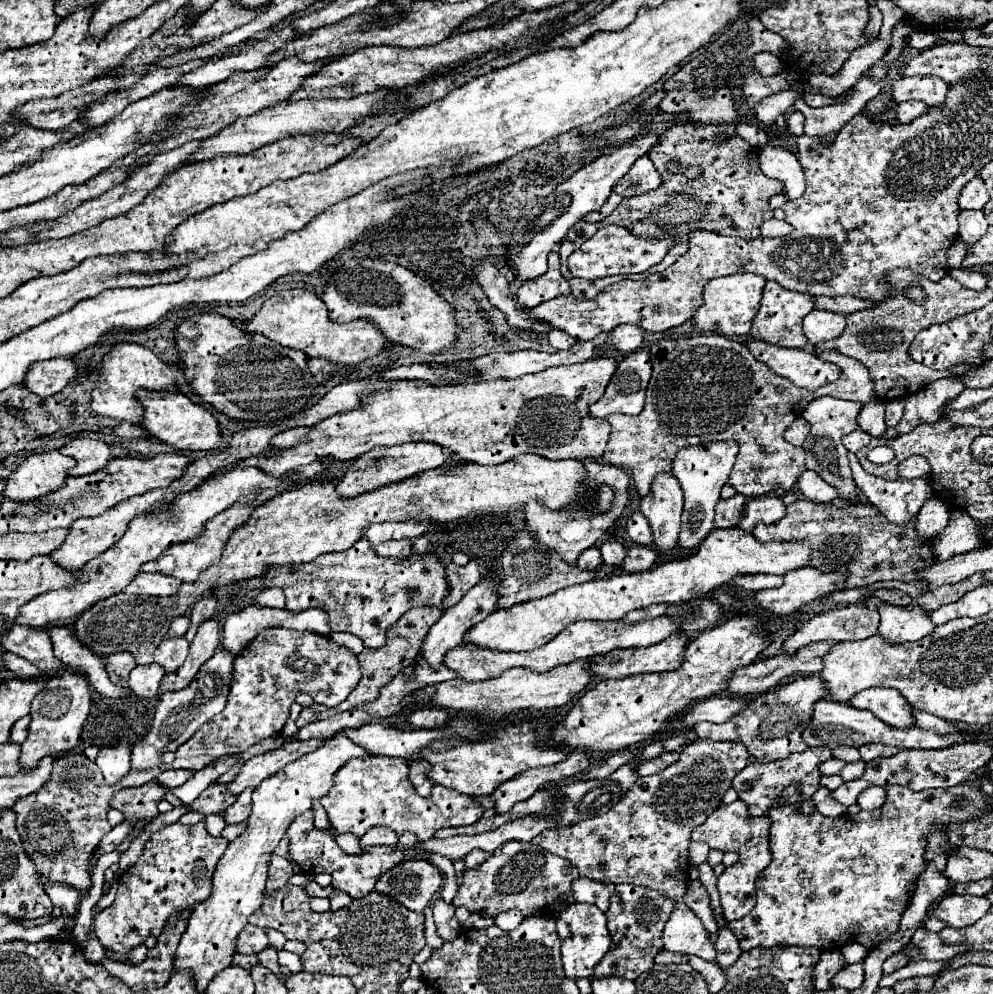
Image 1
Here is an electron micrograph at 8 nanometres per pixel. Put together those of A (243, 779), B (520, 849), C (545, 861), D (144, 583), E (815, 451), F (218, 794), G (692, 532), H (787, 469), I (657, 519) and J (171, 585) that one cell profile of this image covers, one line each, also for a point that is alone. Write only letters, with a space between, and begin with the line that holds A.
A
B C
D J
E
F
G
H
I

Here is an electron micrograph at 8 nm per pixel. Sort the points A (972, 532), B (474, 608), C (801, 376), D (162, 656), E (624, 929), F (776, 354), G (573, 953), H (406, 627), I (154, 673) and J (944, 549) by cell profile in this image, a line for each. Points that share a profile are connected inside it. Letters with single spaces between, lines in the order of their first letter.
A J
B
C F
D
E
G
H
I

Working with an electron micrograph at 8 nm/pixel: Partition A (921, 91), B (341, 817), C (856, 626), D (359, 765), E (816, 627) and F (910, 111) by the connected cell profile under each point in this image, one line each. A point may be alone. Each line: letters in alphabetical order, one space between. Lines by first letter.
A
B D
C E
F

